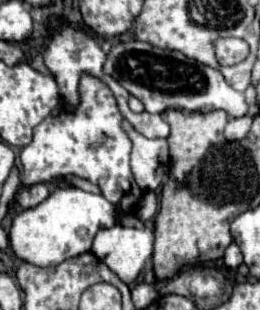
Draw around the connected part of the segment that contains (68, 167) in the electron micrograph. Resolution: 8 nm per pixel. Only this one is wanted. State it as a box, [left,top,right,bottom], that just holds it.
[19,76,141,212]

